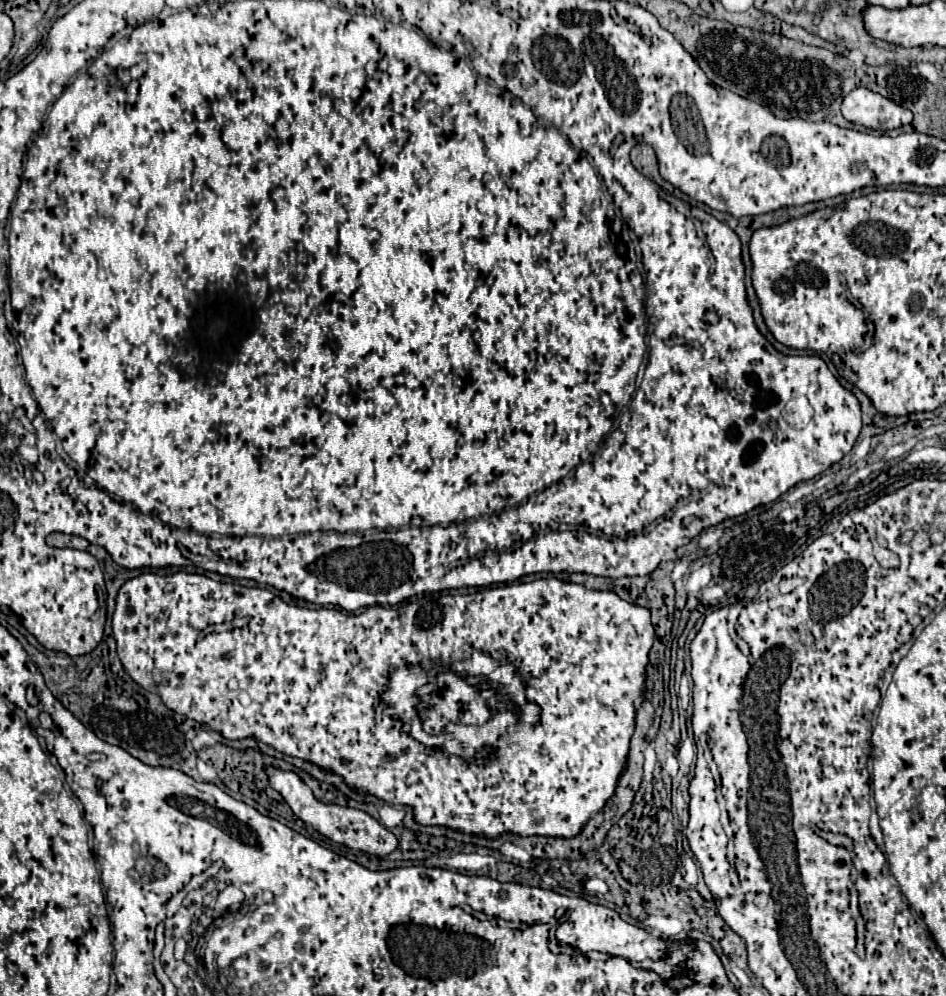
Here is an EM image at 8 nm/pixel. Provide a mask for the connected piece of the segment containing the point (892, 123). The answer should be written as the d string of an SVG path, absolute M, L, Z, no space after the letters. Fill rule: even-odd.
M867 88L849 92L847 98L843 98L841 112L845 120L873 130L893 130L903 124L911 124L913 120L913 114L907 108Z

